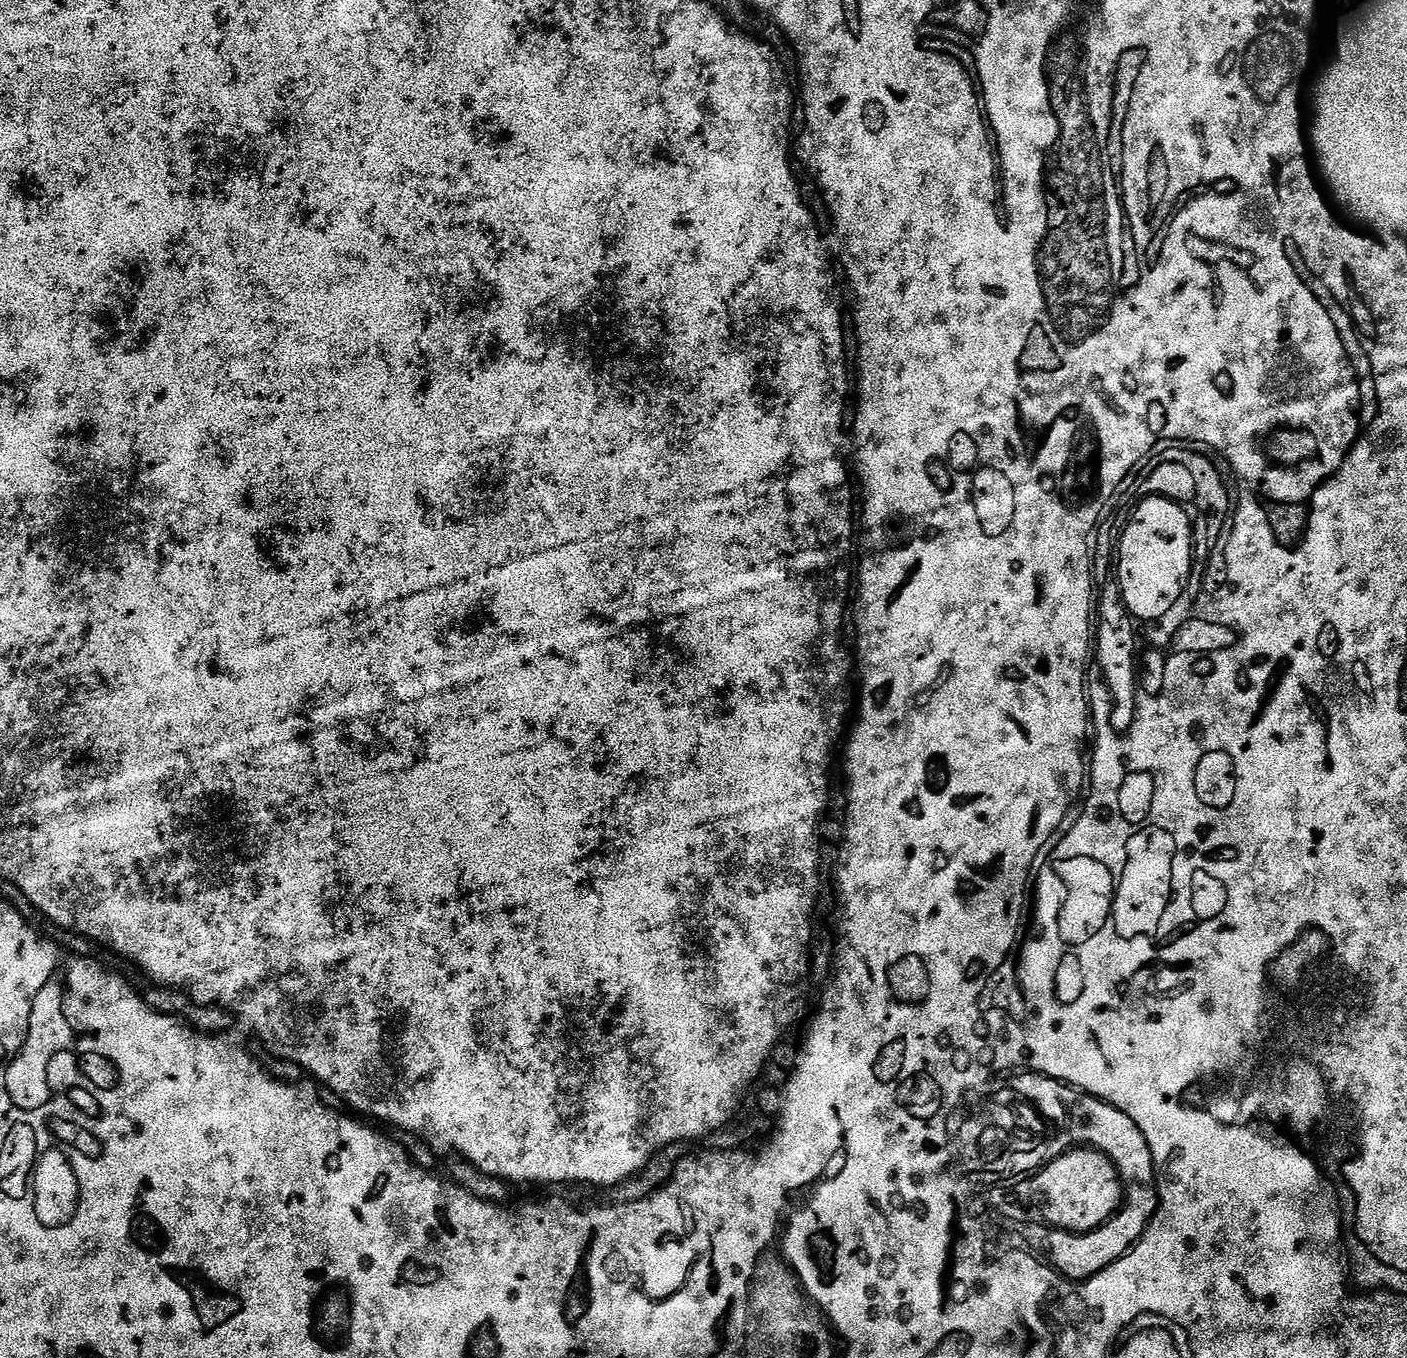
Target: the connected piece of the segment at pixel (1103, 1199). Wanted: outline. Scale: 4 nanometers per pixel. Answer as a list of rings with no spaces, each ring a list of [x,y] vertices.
[[[1072,1152],[1064,1154],[1064,1160],[1054,1158],[1052,1168],[1042,1170],[1040,1180],[1032,1184],[1032,1200],[1036,1200],[1036,1208],[1052,1220],[1052,1224],[1068,1224],[1068,1228],[1092,1228],[1092,1224],[1106,1222],[1108,1212],[1116,1208],[1116,1175],[1114,1168],[1108,1168],[1108,1160],[1100,1160],[1100,1156],[1092,1156],[1092,1152]]]

